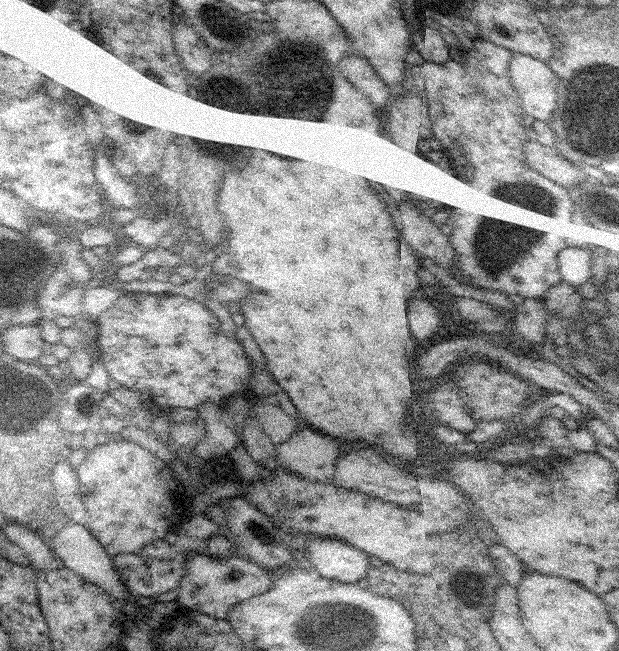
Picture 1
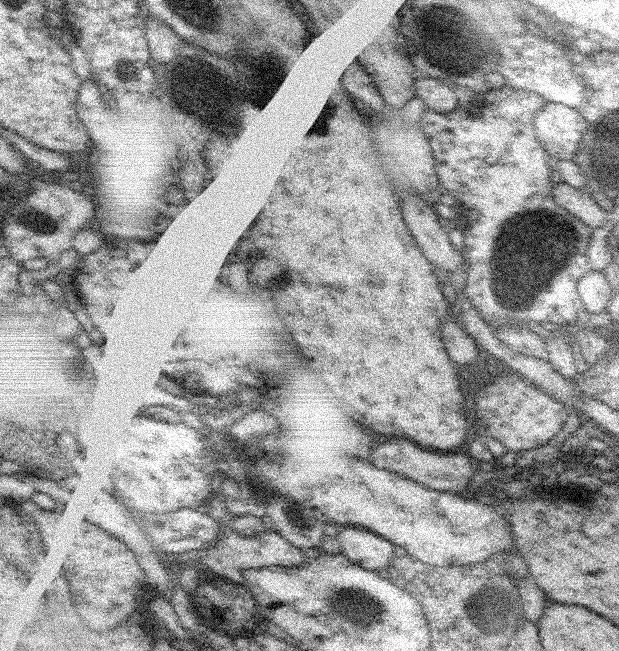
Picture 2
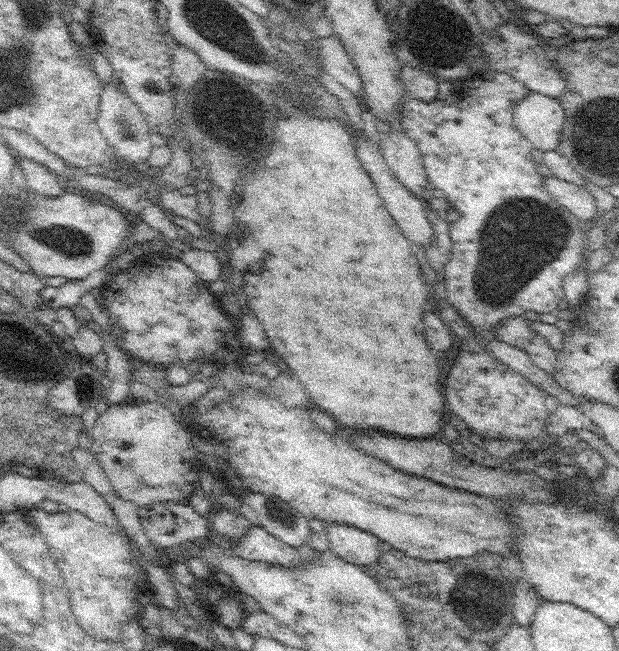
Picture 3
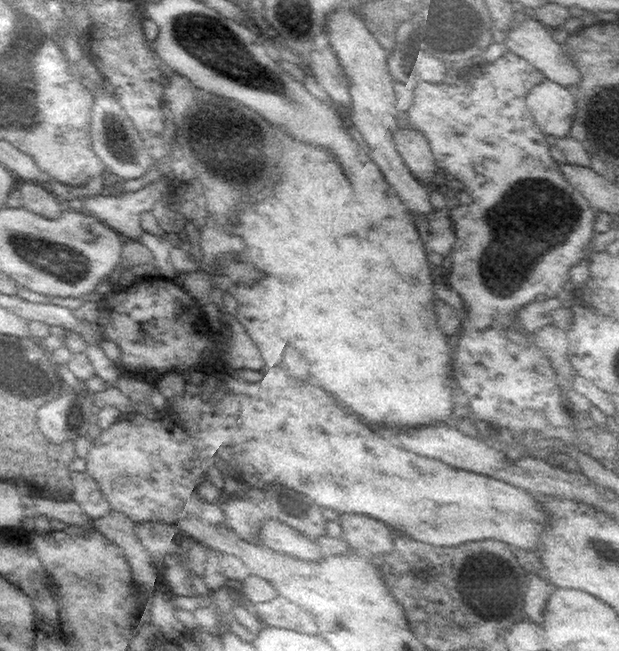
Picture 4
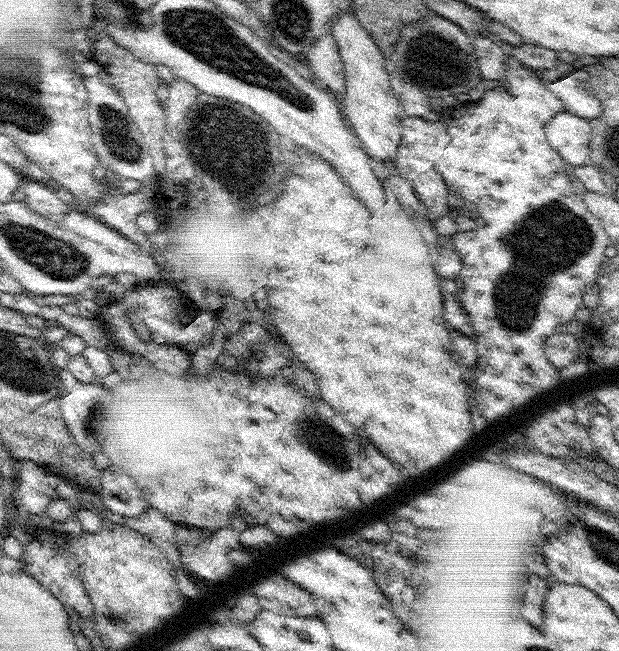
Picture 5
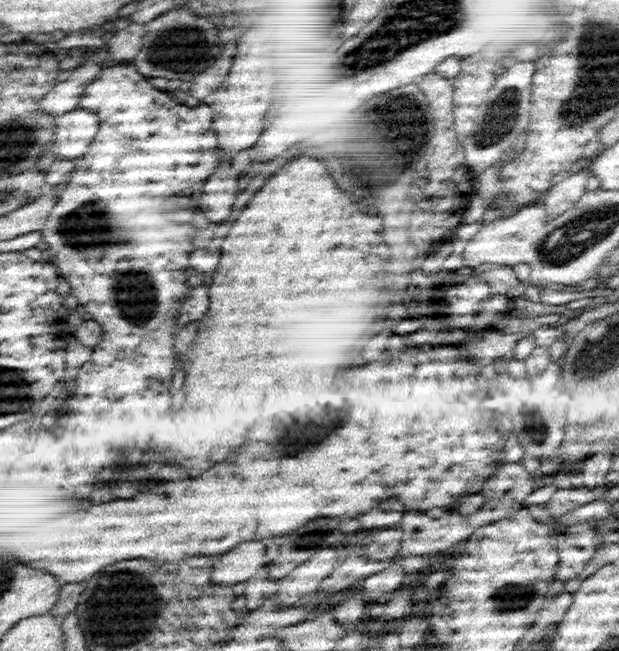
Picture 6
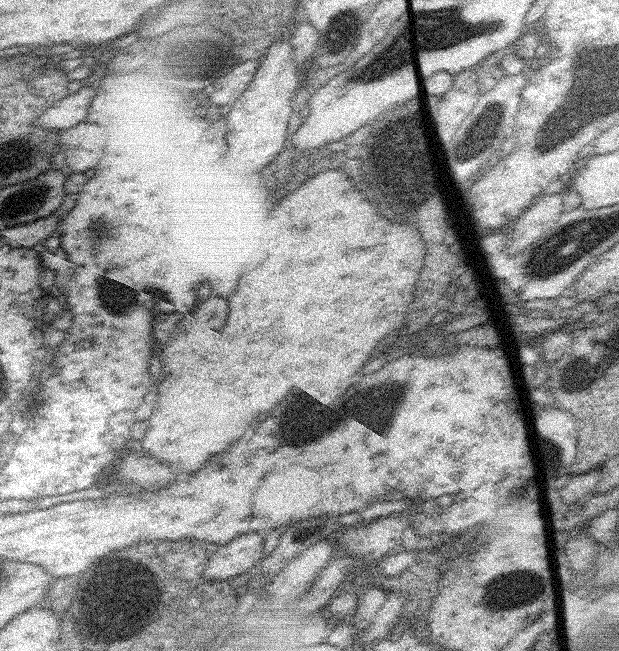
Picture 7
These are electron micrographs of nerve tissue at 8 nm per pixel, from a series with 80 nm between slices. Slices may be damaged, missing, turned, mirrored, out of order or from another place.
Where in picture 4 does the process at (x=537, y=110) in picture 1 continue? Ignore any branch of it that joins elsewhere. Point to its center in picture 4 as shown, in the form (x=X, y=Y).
(x=554, y=107)

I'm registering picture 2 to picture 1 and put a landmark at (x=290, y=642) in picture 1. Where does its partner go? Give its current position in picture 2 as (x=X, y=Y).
(x=308, y=612)

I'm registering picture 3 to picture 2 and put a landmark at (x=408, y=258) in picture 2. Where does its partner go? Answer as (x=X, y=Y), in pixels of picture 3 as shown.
(x=394, y=250)

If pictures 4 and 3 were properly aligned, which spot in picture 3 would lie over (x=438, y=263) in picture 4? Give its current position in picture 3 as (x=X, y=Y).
(x=430, y=280)

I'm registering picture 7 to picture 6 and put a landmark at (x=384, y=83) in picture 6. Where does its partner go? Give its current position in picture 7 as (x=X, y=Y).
(x=405, y=91)

